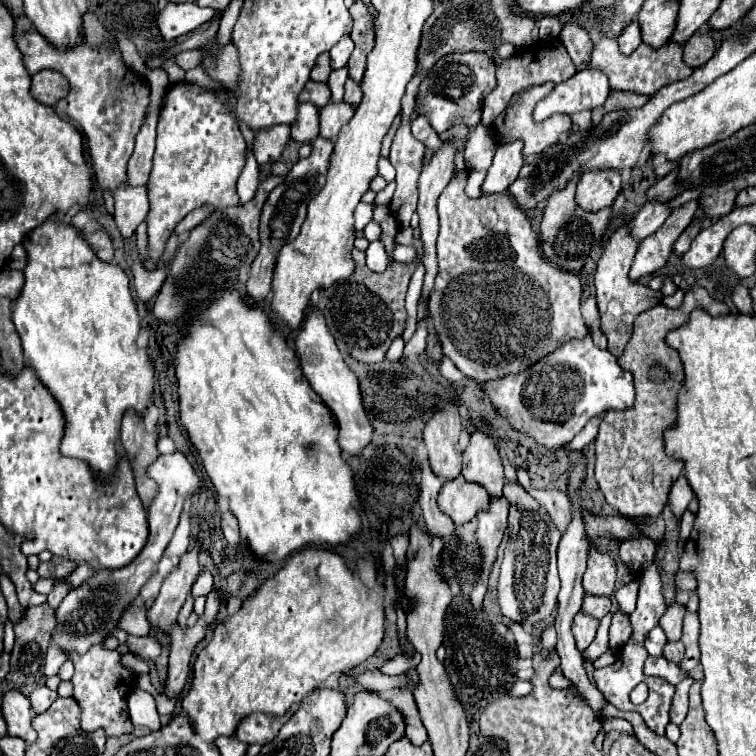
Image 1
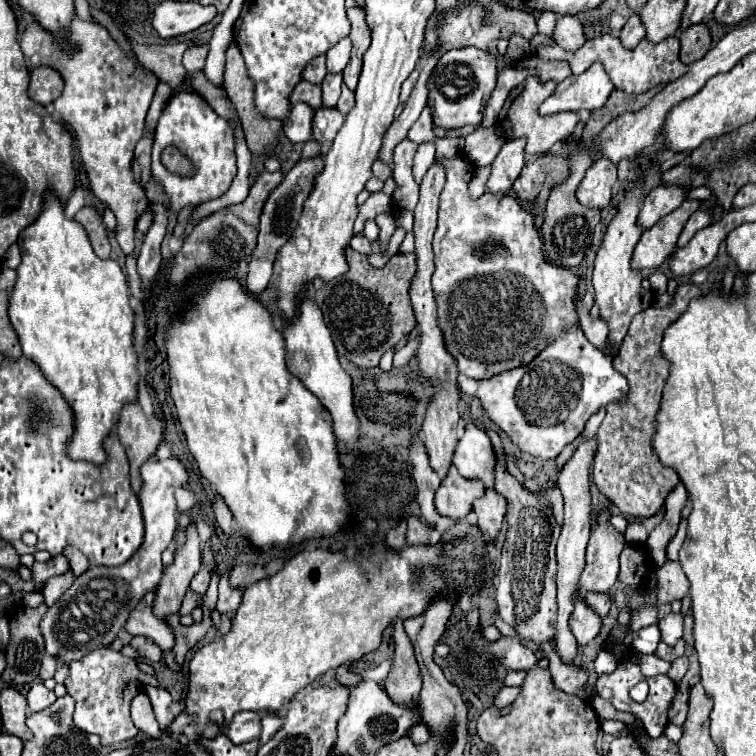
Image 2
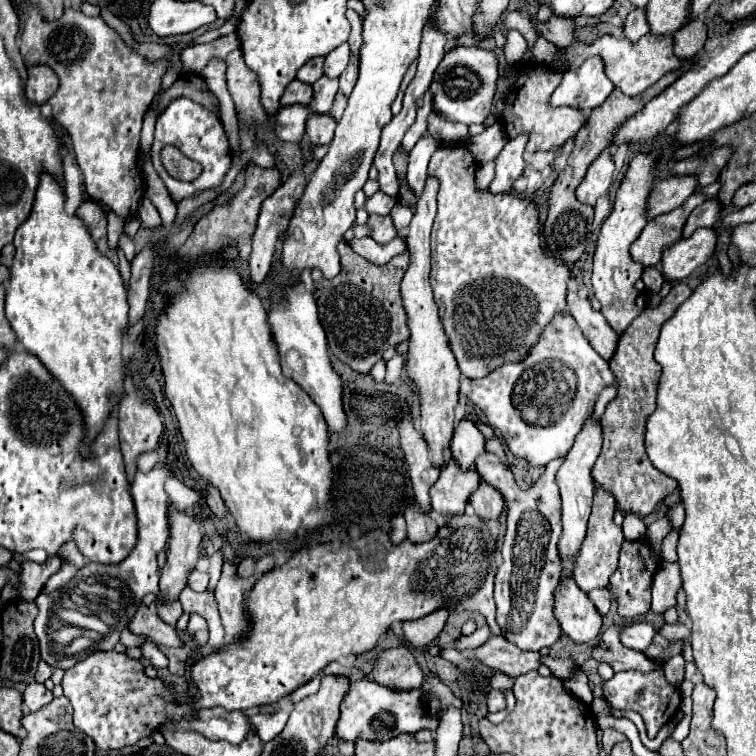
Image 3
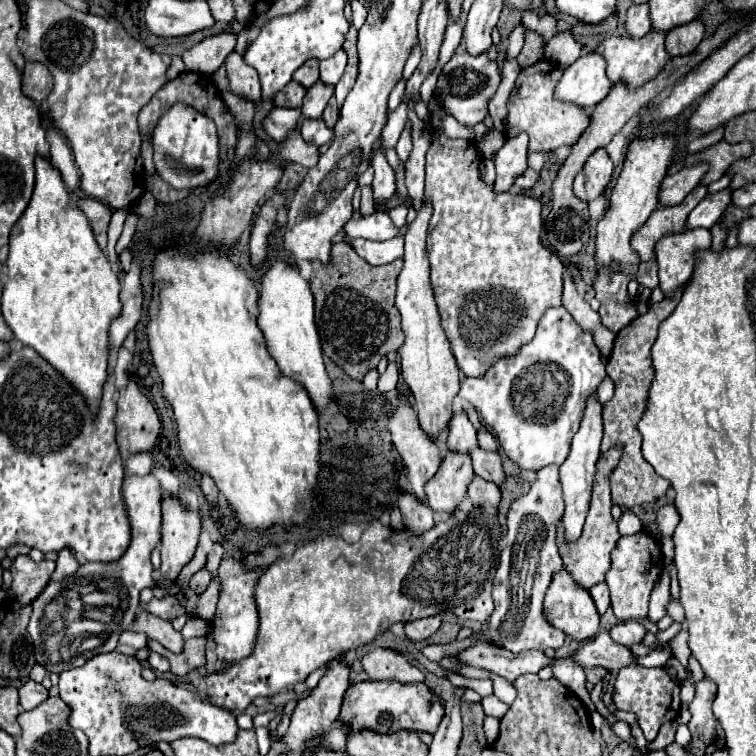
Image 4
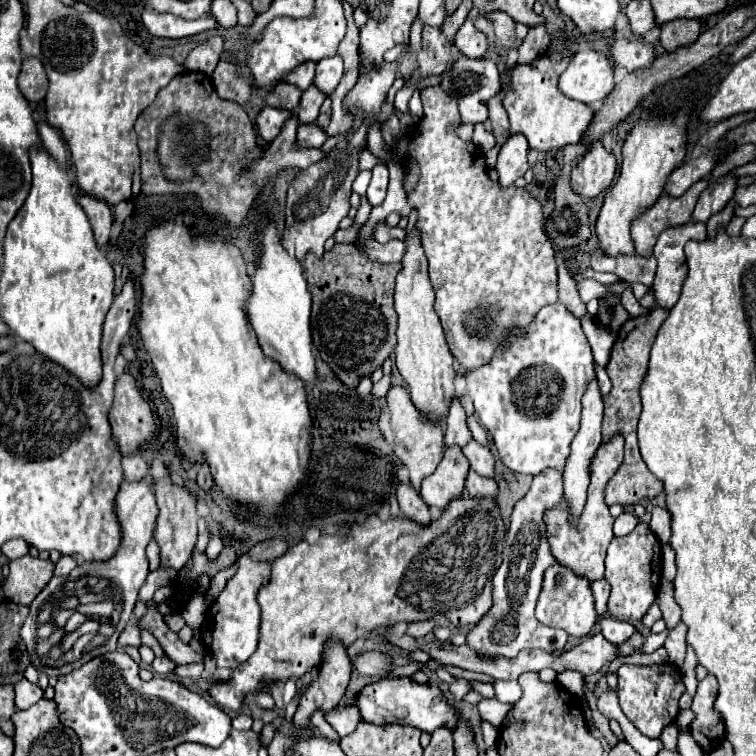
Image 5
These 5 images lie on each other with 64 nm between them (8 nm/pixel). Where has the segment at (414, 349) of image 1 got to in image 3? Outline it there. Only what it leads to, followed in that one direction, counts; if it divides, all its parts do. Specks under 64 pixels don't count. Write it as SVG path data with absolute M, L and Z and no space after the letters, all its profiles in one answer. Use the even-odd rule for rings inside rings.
M394 354L388 362L386 362L386 376L384 382L392 384L402 376L402 368L404 368L404 356L406 354Z

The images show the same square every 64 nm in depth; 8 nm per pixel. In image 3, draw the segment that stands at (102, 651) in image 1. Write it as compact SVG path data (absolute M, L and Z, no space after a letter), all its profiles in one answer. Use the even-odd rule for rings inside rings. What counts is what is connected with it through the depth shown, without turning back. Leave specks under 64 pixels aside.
M94 652L86 660L74 664L62 678L64 696L74 706L74 724L86 732L98 752L120 752L124 746L136 744L140 738L148 738L162 724L172 724L180 732L198 732L208 740L226 740L240 744L250 732L250 720L242 712L228 712L224 708L198 708L194 714L192 704L174 702L176 694L160 680L148 678L140 660L126 654Z

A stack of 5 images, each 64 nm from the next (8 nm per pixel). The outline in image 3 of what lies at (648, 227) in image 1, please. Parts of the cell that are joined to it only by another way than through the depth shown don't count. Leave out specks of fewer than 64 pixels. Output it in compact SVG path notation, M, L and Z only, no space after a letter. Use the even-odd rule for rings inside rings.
M692 174L670 176L660 180L648 198L648 220L684 204L684 200L696 190L696 186L698 186L698 180Z

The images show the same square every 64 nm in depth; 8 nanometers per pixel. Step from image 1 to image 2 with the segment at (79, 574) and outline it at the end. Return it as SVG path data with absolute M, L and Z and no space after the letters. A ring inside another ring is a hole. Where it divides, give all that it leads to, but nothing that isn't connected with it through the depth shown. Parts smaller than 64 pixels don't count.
M74 545L66 546L63 551L63 555L68 559L70 563L70 568L74 570L74 574L76 574L76 576L88 570L88 566L90 566L90 564L88 564L88 560L84 558L84 555L76 546Z

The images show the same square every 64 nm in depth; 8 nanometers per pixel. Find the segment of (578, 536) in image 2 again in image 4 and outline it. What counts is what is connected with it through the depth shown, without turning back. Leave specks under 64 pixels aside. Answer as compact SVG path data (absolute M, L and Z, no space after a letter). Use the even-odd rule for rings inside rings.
M592 394L586 400L586 410L582 416L580 430L572 438L572 450L564 464L560 466L560 482L564 488L564 528L566 528L566 538L576 540L582 534L584 518L588 514L588 504L590 504L590 490L596 474L596 462L600 458L600 440L602 440L602 404L598 402L598 396Z

